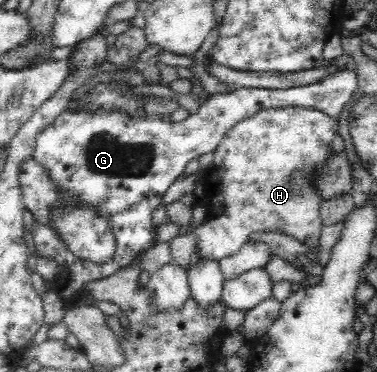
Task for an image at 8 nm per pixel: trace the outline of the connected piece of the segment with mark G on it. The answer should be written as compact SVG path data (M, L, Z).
M350 62L348 67L336 69L317 83L306 86L276 90L235 88L223 94L208 94L196 113L189 113L182 122L173 125L159 118L144 120L119 112L78 114L64 111L36 138L33 159L48 170L48 177L52 177L60 189L72 197L73 202L83 202L107 213L116 236L117 252L112 262L102 265L74 258L48 226L36 225L35 222L32 235L37 255L53 258L60 267L60 273L50 289L71 307L70 293L73 290L83 292L84 284L116 274L132 264L140 252L151 249L156 236L156 228L151 225L151 214L159 206L160 197L180 177L190 160L214 152L226 132L240 120L252 118L262 110L290 106L319 110L330 118L338 119L356 88L358 75Z

